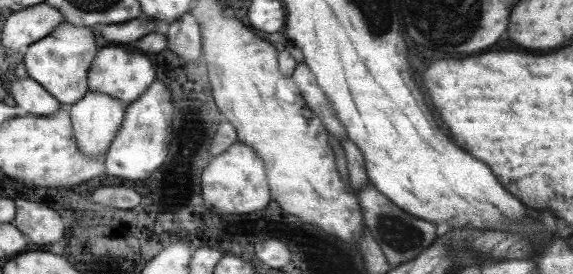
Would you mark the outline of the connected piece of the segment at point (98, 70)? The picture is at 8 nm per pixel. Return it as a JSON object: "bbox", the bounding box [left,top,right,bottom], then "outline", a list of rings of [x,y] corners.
{"bbox":[89,45,154,107],"outline":[[[107,45],[102,47],[93,68],[89,72],[89,92],[102,92],[113,95],[127,107],[137,101],[154,82],[154,66],[140,52],[128,52],[122,45]]]}

